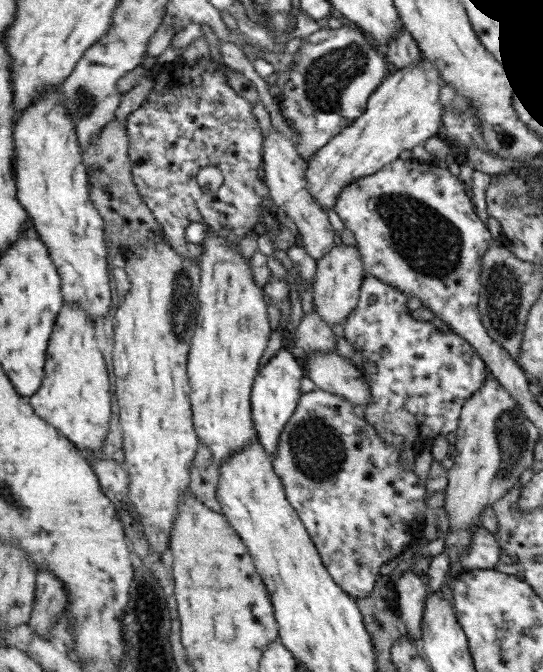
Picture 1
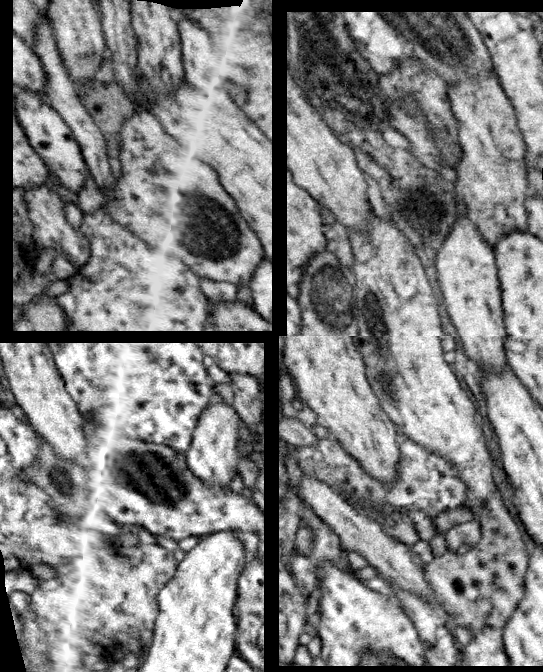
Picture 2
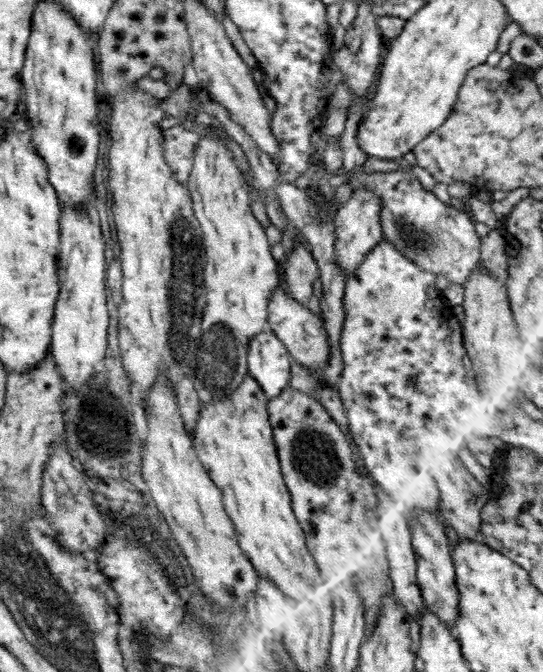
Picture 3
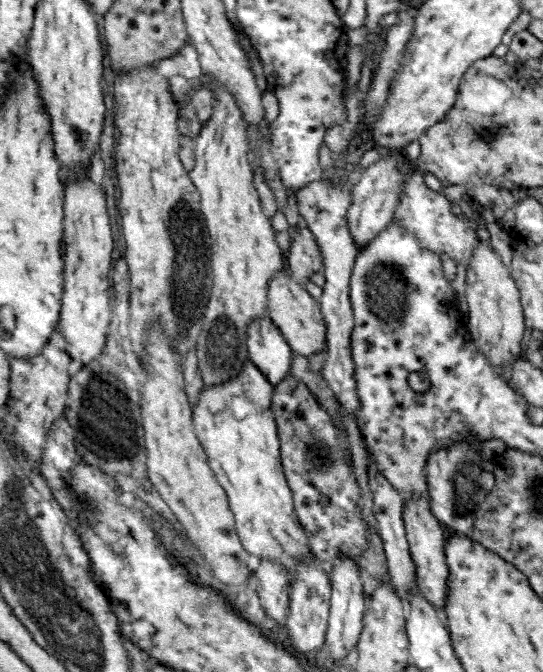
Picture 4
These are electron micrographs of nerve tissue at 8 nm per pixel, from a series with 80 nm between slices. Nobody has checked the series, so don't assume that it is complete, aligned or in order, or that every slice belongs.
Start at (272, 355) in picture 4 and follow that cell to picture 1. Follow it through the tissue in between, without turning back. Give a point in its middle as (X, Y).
(277, 393)

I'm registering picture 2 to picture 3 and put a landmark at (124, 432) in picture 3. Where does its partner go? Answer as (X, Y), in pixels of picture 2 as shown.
(399, 211)

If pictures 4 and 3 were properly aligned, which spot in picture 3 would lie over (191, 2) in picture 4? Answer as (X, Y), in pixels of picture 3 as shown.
(187, 6)

